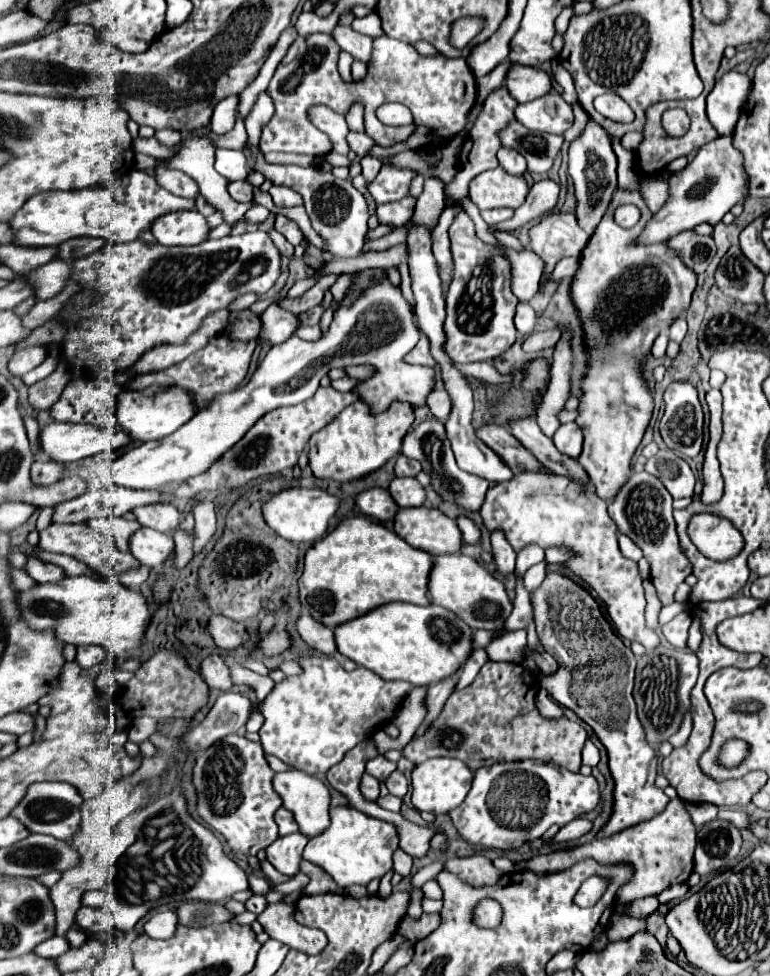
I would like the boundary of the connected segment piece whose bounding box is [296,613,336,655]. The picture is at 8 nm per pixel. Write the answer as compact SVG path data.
M300 613L298 621L298 635L316 651L320 653L326 653L326 655L332 655L336 653L336 643L334 643L334 633L332 629L324 627L322 623L314 621L310 615L306 613Z

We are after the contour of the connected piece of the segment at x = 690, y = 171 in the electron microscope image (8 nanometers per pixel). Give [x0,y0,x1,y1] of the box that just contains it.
[636,137,746,245]

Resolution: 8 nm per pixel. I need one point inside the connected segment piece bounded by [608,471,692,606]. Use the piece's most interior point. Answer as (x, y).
(642, 510)

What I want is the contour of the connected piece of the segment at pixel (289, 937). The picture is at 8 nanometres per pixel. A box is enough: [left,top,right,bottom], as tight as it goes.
[258,903,326,955]

